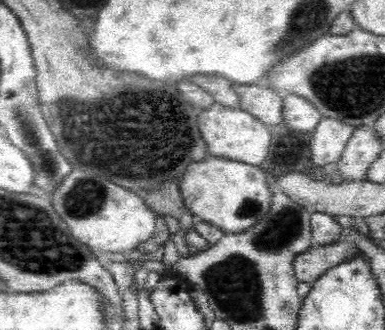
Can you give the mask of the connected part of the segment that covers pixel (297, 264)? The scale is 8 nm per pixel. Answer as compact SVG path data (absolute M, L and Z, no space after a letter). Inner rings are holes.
M337 241L320 247L312 246L308 251L301 252L296 256L292 267L299 282L312 284L313 280L317 280L330 268L353 258L363 258L365 262L369 262L369 258L352 243Z

